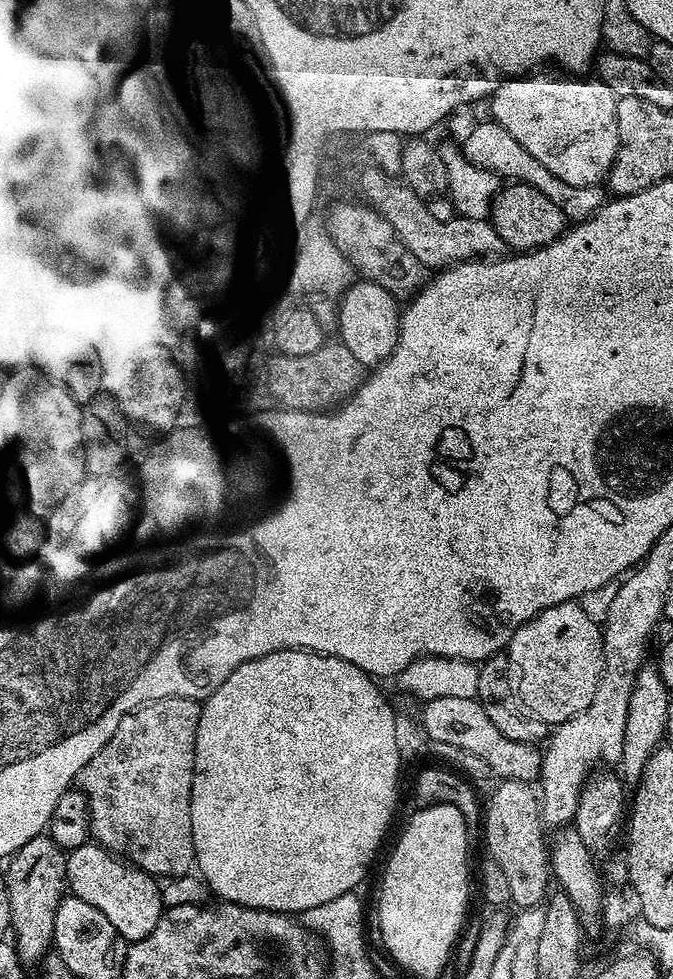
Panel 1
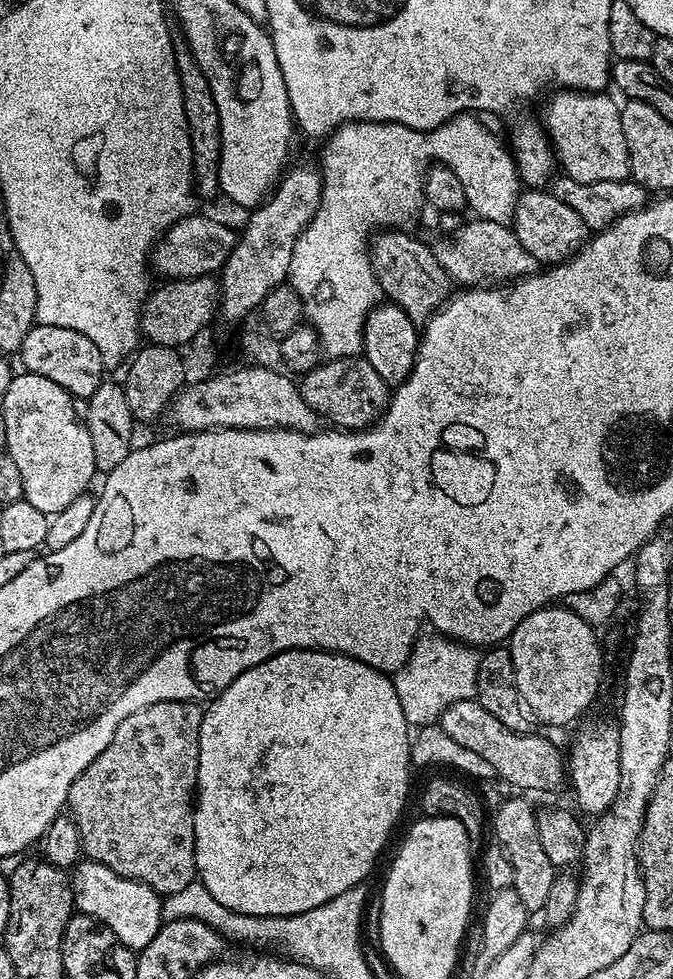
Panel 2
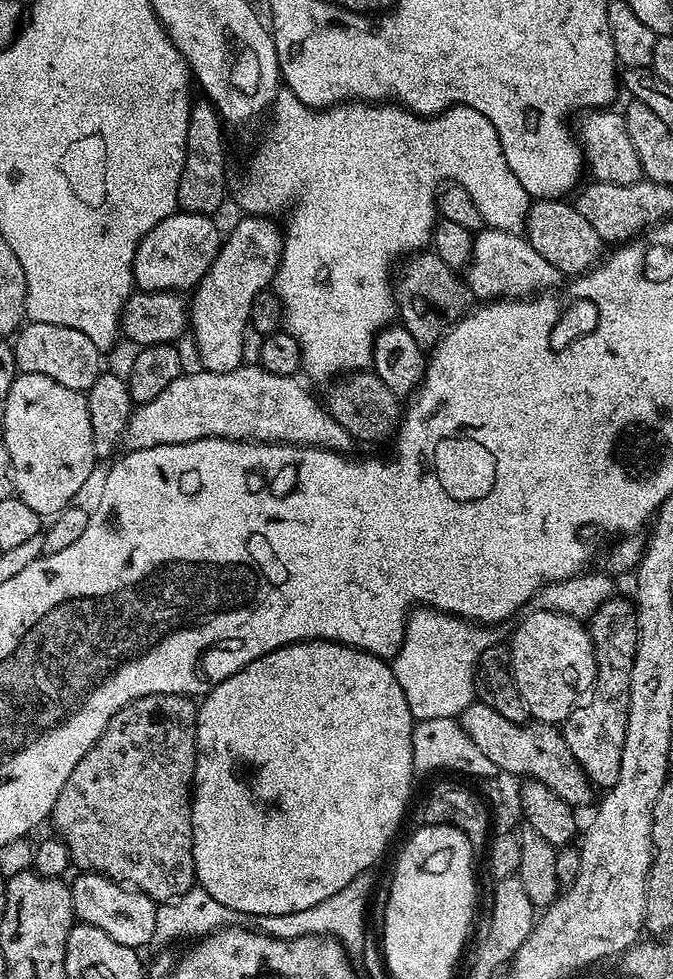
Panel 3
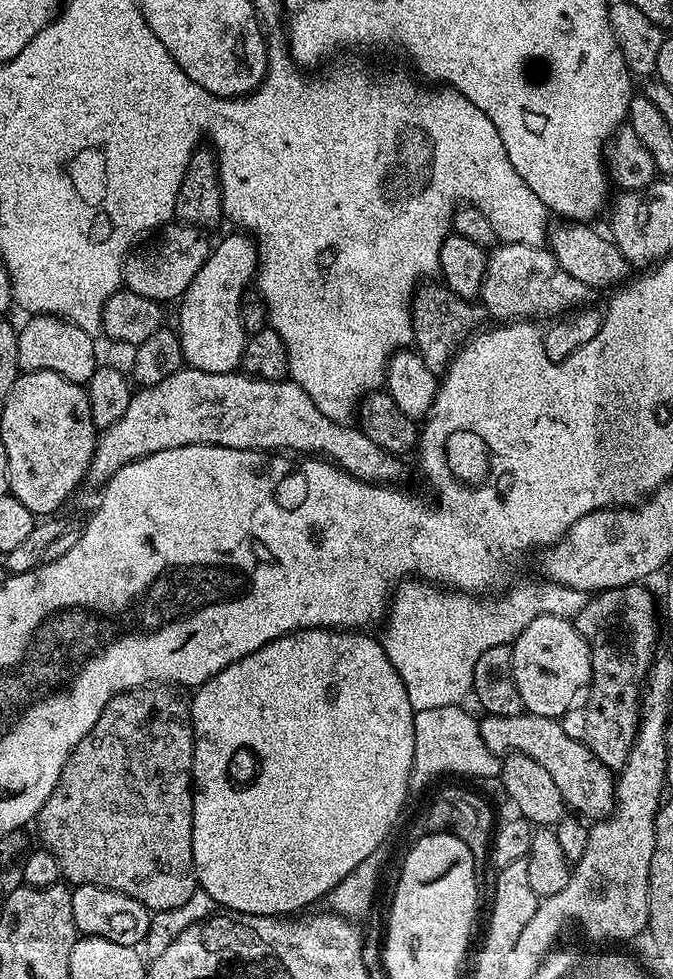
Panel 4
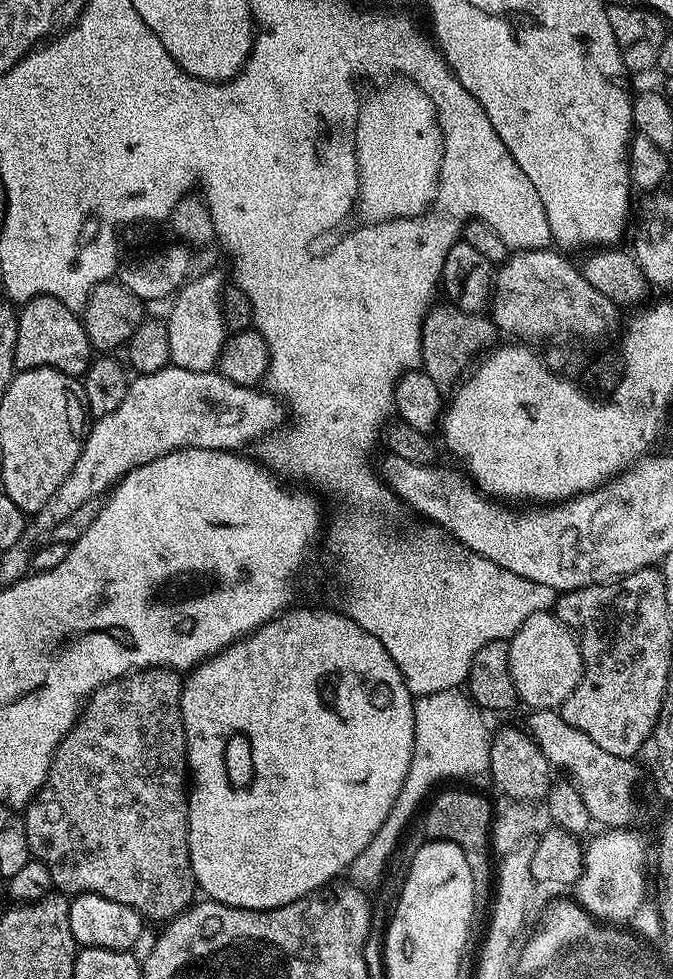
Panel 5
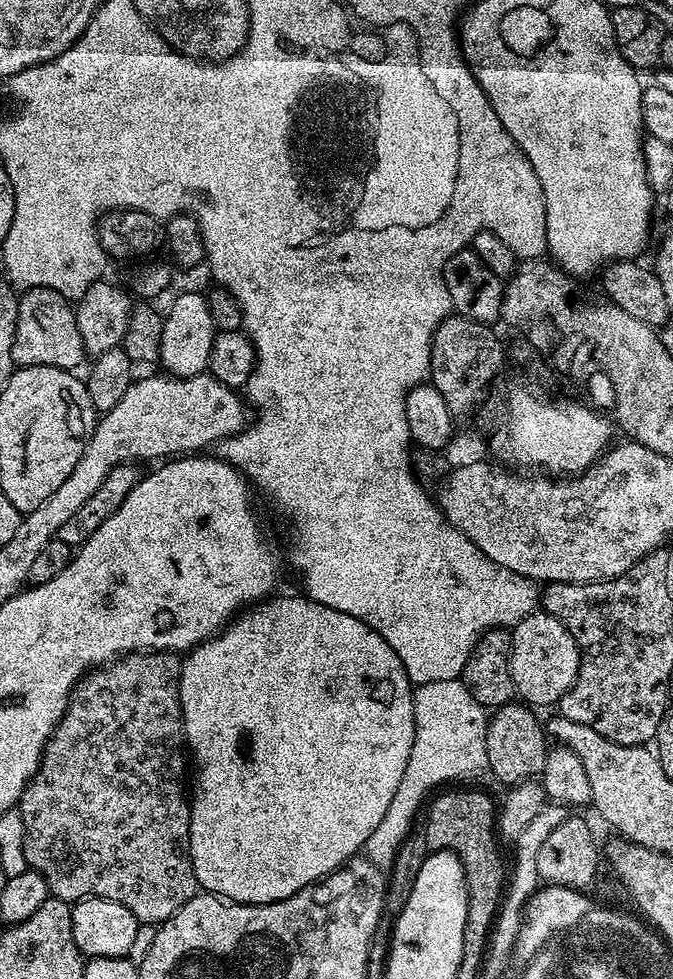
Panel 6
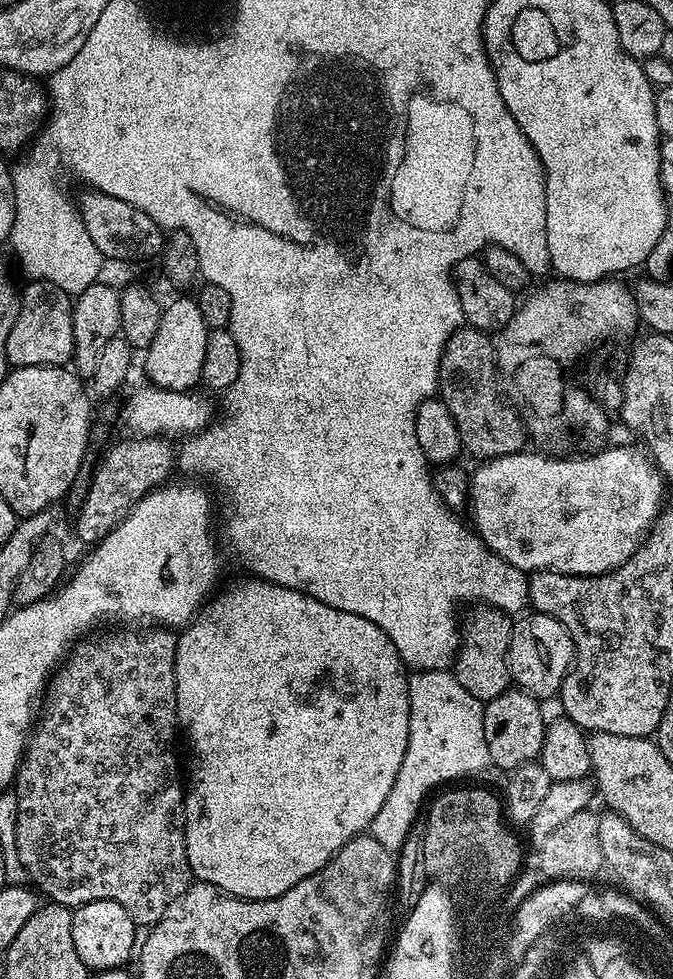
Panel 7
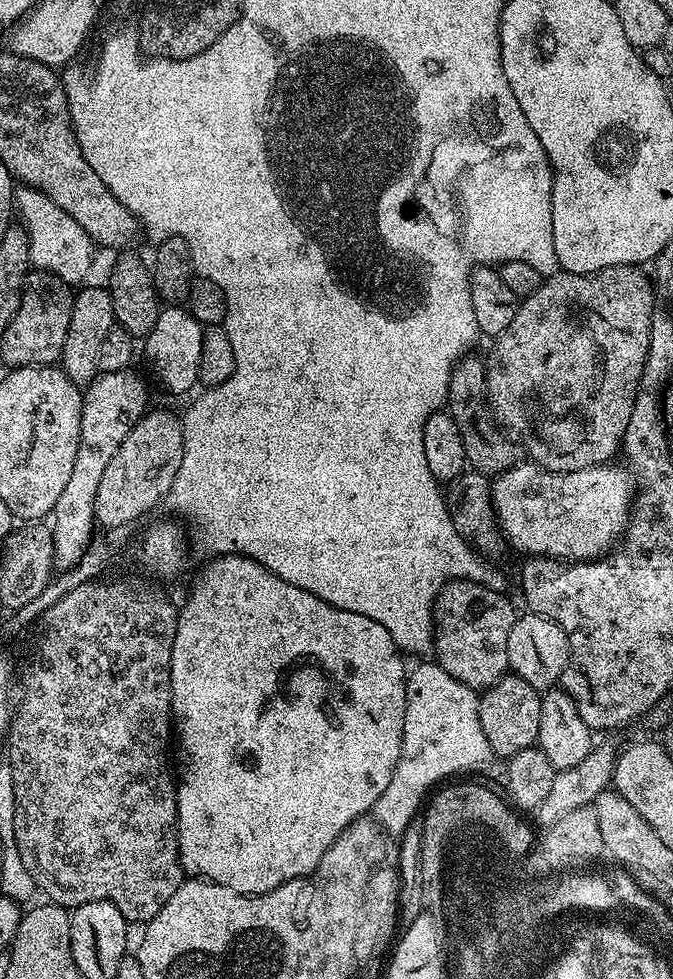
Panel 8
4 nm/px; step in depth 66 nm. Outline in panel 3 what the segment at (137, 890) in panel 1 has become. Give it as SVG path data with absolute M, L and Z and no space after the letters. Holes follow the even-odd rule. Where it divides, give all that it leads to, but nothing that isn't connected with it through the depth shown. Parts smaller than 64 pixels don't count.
M80 872L77 877L76 881L71 881L70 887L72 915L79 923L98 926L98 930L106 930L114 942L122 942L137 950L150 945L157 901L97 872Z

